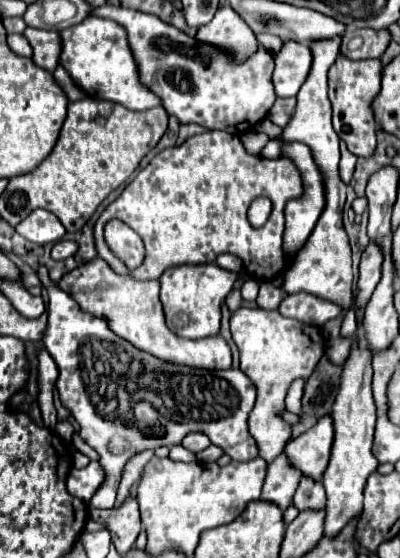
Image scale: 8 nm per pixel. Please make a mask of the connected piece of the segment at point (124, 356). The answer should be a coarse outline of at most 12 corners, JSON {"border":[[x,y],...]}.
{"border":[[37,275],[61,403],[115,505],[145,449],[205,433],[257,457],[241,369],[165,363]]}

